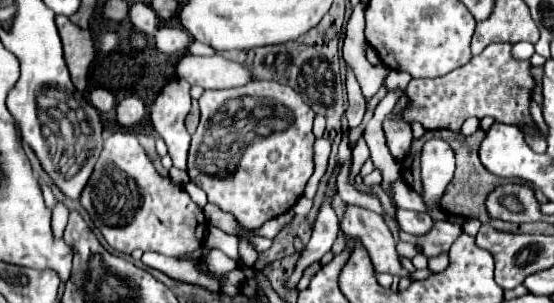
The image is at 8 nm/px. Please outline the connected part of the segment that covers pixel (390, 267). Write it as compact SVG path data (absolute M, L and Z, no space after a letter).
M348 205L342 231L346 235L358 235L364 247L370 253L372 265L376 273L392 273L396 277L412 277L402 265L400 255L396 253L396 239L386 227L382 215L366 211L356 205Z

